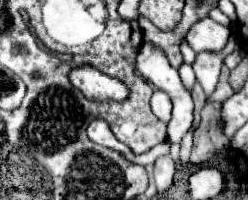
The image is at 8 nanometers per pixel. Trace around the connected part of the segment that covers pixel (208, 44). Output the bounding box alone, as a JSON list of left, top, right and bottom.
[187,18,231,54]

